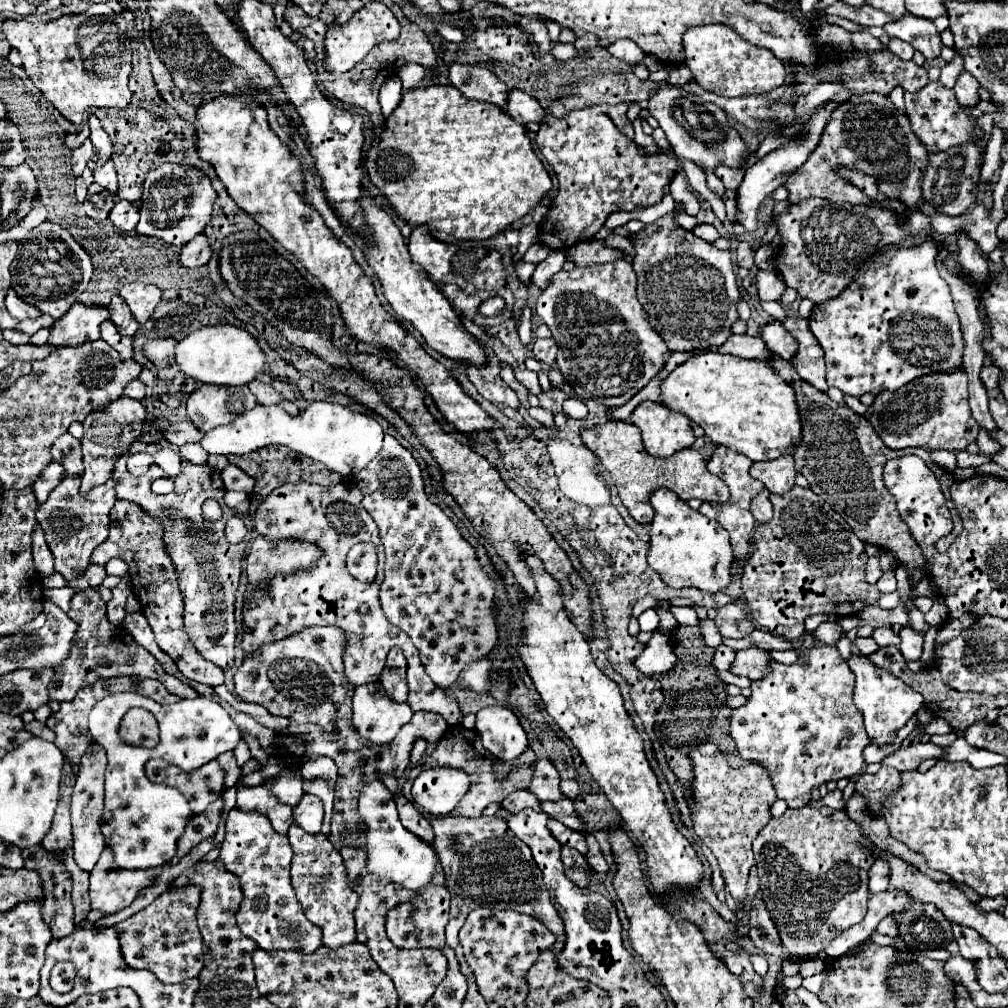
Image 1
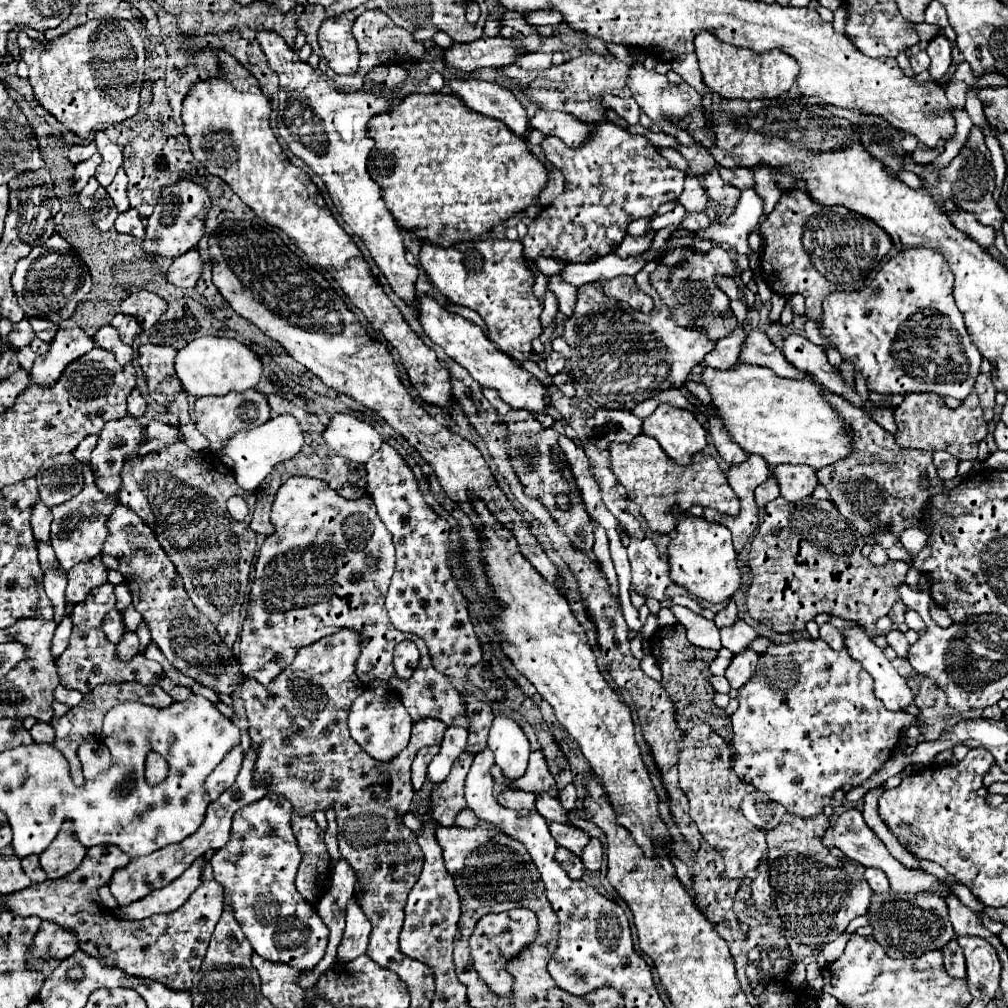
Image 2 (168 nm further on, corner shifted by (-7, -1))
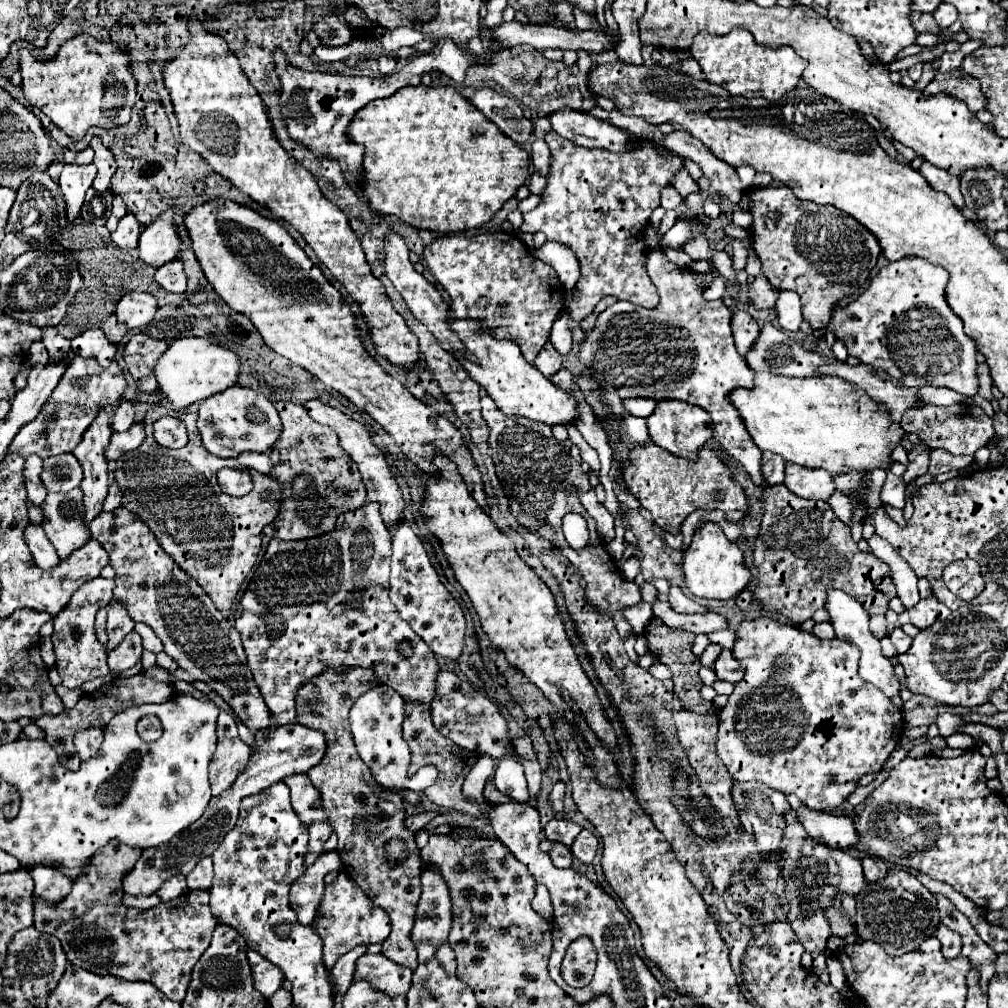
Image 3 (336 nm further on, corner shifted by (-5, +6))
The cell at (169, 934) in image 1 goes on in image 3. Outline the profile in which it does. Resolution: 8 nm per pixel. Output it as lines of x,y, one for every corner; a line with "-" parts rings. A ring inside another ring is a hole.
111,840
89,860
85,874
77,876
73,890
57,904
33,896
35,928
53,934
65,946
71,964
95,974
111,974
123,980
155,984
171,1000
183,1000
191,970
211,942
217,918
209,908
207,890
191,890
179,902
159,904
149,910
125,908
121,904
121,876
137,862
141,850
115,848

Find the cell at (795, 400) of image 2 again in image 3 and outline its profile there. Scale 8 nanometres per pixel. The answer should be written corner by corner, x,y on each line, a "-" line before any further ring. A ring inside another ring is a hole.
755,372
755,386
731,390
729,400
739,410
747,432
761,452
773,452
787,462
823,468
831,474
887,468
891,450
905,434
877,404
871,406
863,392
857,392
857,388
837,376
787,378

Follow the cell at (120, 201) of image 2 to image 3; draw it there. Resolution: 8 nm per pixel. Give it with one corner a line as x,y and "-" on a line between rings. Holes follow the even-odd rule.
113,196
113,208
111,208
111,216
107,220
107,228
113,232
117,228
117,222
119,218
123,218
127,214
127,208
125,208
125,202
121,196

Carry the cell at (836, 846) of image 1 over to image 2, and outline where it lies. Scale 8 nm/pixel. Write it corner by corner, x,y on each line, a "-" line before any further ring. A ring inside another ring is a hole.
785,813
781,823
767,833
767,847
769,847
767,861
769,861
769,875
771,875
771,887
773,887
773,903
783,921
783,937
787,939
791,953
799,959
817,955
827,943
835,941
845,931
851,919
865,915
871,901
871,893
873,893
869,883
863,877
865,867
851,863
847,857
833,857
831,851
823,847
819,839
823,831
825,831
823,813
811,819

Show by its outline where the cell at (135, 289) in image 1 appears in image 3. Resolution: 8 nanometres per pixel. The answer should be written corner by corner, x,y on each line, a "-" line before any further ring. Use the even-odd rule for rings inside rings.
129,292
117,304
117,320
127,328
141,328
153,320
157,312
157,298
149,292

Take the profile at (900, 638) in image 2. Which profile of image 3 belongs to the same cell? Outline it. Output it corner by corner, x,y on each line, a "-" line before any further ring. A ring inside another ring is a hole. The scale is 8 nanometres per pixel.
895,628
895,630
889,634
889,638
891,638
891,642
895,644
895,648
897,648
899,654
907,652
909,646
911,646
911,638
909,638
901,628

